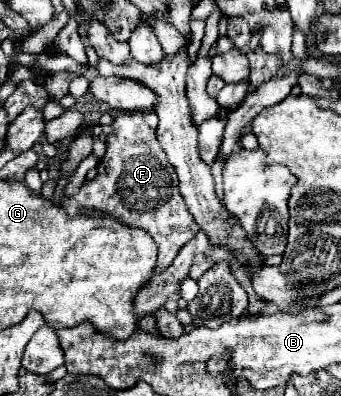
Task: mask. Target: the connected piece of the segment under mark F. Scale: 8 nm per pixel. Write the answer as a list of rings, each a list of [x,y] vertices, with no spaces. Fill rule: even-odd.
[[[119,113],[113,121],[113,133],[107,135],[107,153],[97,165],[97,177],[85,181],[73,197],[63,197],[61,205],[69,217],[91,215],[101,217],[109,213],[127,227],[139,227],[147,231],[159,247],[155,271],[167,269],[181,247],[199,233],[185,203],[175,203],[177,175],[167,161],[157,137],[155,113]]]

